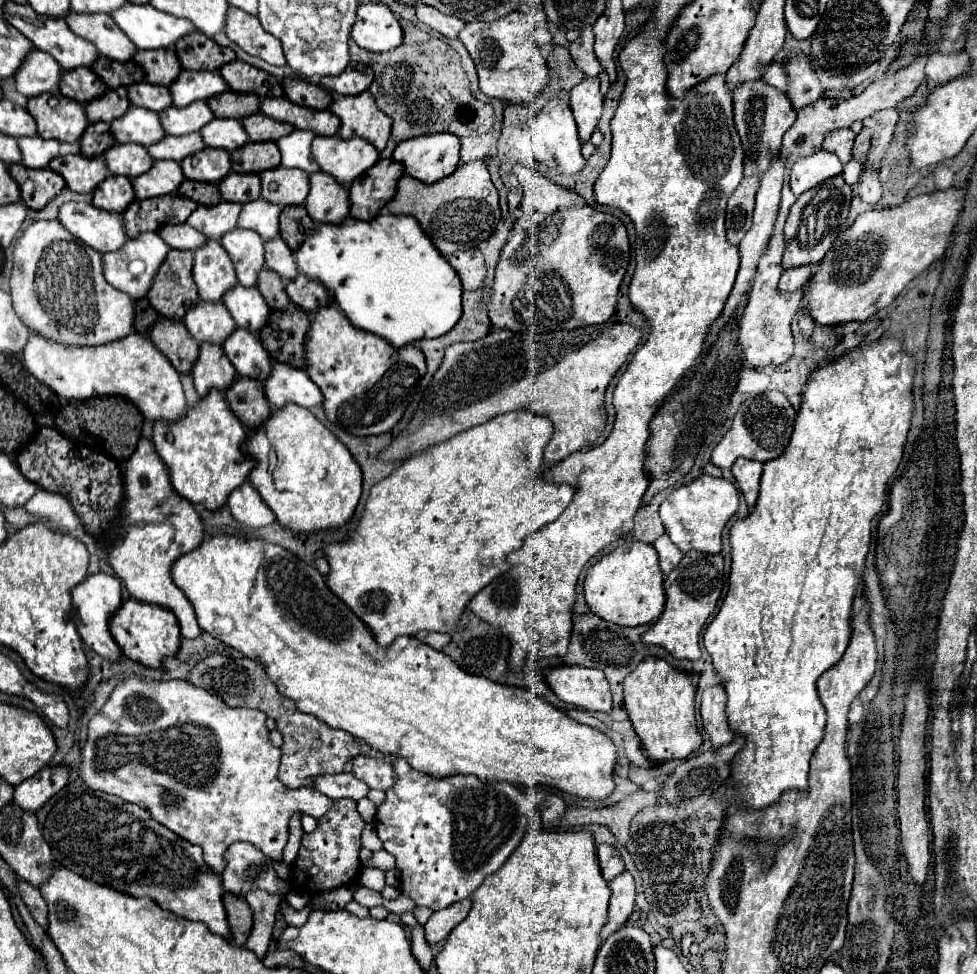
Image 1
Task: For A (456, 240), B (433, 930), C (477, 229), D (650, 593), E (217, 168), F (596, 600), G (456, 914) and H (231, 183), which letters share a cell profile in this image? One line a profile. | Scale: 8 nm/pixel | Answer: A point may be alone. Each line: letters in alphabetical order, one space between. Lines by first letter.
A C
B G
D F
E
H

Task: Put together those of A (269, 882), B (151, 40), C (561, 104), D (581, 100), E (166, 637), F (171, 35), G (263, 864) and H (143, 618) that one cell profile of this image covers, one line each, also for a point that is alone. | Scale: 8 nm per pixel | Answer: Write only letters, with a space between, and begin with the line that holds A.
A G
B F
C
D
E H

